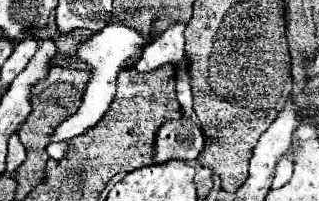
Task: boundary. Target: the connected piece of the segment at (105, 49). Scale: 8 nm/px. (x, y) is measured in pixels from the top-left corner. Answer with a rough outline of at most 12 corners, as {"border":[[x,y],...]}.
{"border":[[125,24],[93,34],[79,60],[93,80],[79,112],[53,142],[87,132],[111,108],[117,76],[137,62],[145,38]]}

